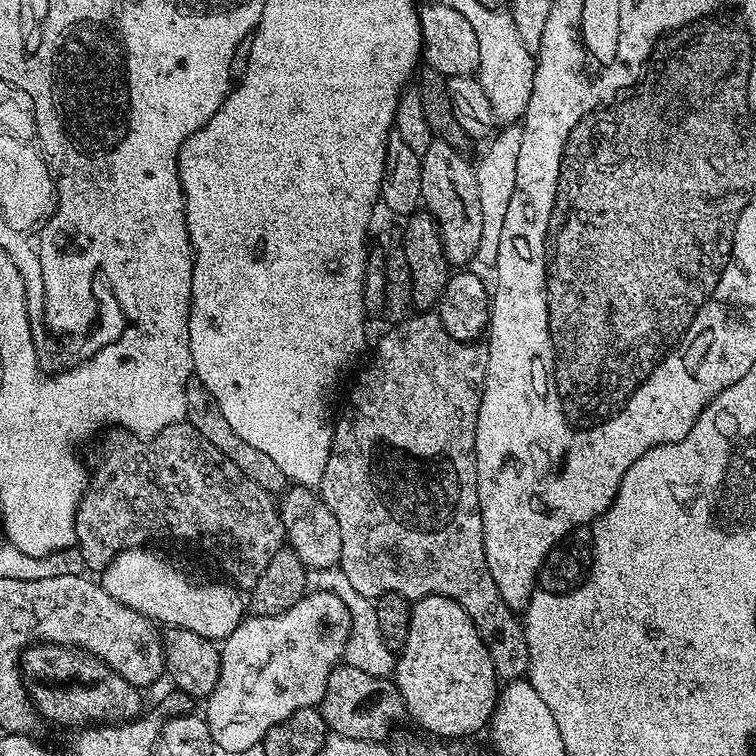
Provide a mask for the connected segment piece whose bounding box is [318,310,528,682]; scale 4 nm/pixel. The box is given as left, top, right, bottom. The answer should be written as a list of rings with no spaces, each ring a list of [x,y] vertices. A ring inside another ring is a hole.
[[[420,310],[415,314],[409,315],[407,318],[393,323],[392,329],[381,338],[376,344],[376,353],[372,356],[372,361],[368,364],[368,369],[360,376],[360,381],[352,388],[352,393],[348,396],[348,405],[344,408],[344,413],[339,413],[338,419],[335,421],[332,430],[332,445],[330,446],[330,456],[326,458],[326,470],[322,474],[322,482],[318,489],[318,495],[324,504],[330,510],[330,514],[334,514],[334,518],[338,522],[338,531],[342,533],[342,558],[338,567],[346,574],[346,578],[350,578],[350,586],[354,586],[354,590],[358,590],[358,594],[362,594],[367,600],[375,601],[377,598],[385,596],[393,592],[399,596],[403,596],[409,602],[415,602],[424,596],[445,596],[454,602],[458,602],[458,606],[462,606],[462,610],[466,610],[466,614],[470,618],[470,622],[474,622],[474,626],[478,630],[478,634],[482,638],[482,642],[486,646],[486,650],[490,654],[490,662],[494,662],[494,670],[497,677],[501,681],[521,679],[528,670],[528,647],[526,646],[526,634],[521,617],[512,611],[510,606],[506,606],[506,602],[502,602],[502,594],[498,594],[498,586],[494,586],[494,578],[490,574],[490,566],[486,566],[486,550],[484,549],[484,535],[482,534],[482,514],[480,513],[480,499],[478,498],[478,470],[476,469],[476,427],[478,426],[478,410],[480,409],[480,399],[482,398],[482,390],[484,389],[484,379],[488,373],[488,350],[483,343],[469,342],[466,340],[455,340],[450,338],[450,334],[446,334],[446,326],[442,326],[439,315],[432,310]]]

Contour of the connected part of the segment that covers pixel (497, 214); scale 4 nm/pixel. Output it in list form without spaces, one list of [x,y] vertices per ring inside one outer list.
[[[504,126],[499,129],[501,132],[495,133],[496,140],[489,139],[487,141],[488,149],[484,152],[480,164],[475,165],[476,177],[478,178],[478,199],[482,205],[482,238],[478,242],[478,250],[476,251],[475,263],[481,269],[491,269],[498,258],[498,242],[502,238],[502,226],[506,222],[506,210],[510,207],[510,198],[514,198],[514,182],[518,178],[518,150],[522,142],[522,131],[516,126]]]

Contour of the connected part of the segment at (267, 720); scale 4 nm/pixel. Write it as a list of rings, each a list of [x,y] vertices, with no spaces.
[[[309,591],[294,606],[290,606],[290,610],[286,610],[282,614],[274,614],[273,616],[245,615],[244,621],[238,626],[238,630],[234,630],[234,634],[230,634],[227,640],[223,641],[220,648],[218,682],[211,694],[206,698],[208,709],[203,709],[202,712],[204,719],[208,722],[213,745],[222,750],[234,750],[235,752],[238,750],[250,750],[263,741],[264,735],[270,729],[278,726],[286,718],[290,718],[290,714],[294,714],[303,708],[316,708],[320,703],[320,699],[326,694],[326,686],[328,685],[330,674],[344,660],[344,647],[348,644],[350,633],[352,633],[352,616],[349,614],[348,607],[340,598],[329,592]]]

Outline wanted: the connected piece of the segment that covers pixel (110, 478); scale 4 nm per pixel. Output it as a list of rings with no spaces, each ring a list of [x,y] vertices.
[[[186,422],[166,426],[156,436],[139,438],[131,432],[112,430],[104,440],[104,457],[91,473],[88,487],[76,511],[76,543],[85,569],[103,570],[110,561],[127,548],[147,545],[148,540],[164,540],[173,536],[176,540],[193,540],[201,544],[216,559],[216,564],[225,572],[227,579],[237,589],[251,590],[258,578],[266,571],[270,558],[285,547],[284,524],[273,497],[262,486],[250,482],[218,450],[210,446],[194,426]]]

